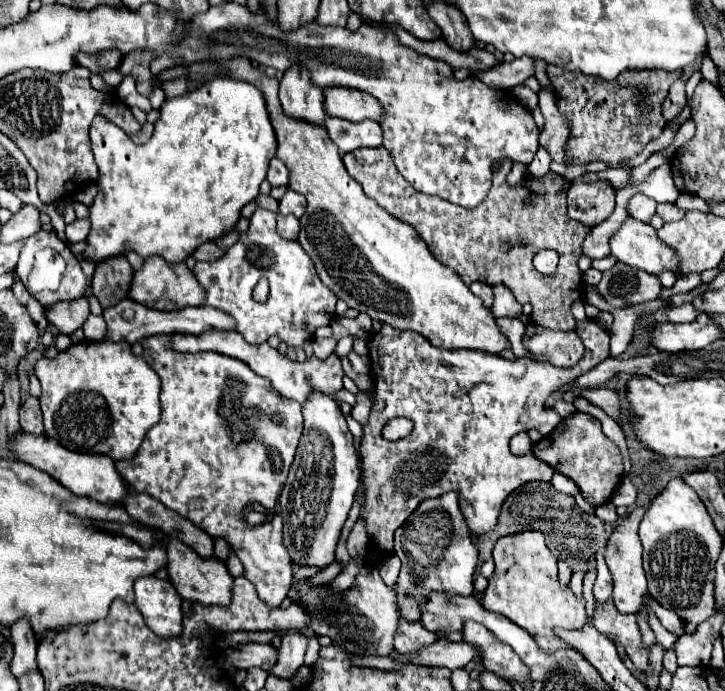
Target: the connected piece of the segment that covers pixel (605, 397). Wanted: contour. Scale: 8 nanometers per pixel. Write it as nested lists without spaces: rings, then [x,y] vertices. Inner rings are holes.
[[[607,387],[585,389],[585,393],[583,393],[583,397],[585,397],[589,403],[601,407],[607,415],[611,415],[613,419],[617,419],[617,417],[619,417],[619,405],[621,405],[621,403],[617,401],[615,395],[617,395],[617,393],[615,393],[613,389],[607,389]]]

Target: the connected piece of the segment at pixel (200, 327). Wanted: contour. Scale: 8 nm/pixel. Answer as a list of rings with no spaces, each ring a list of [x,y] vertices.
[[[131,299],[119,301],[115,307],[109,307],[103,311],[103,319],[107,323],[107,333],[105,333],[105,341],[127,341],[127,343],[135,343],[141,341],[145,337],[151,335],[171,335],[171,333],[203,333],[203,331],[231,331],[235,329],[235,319],[229,313],[223,313],[221,309],[213,309],[209,305],[203,307],[193,307],[193,309],[181,309],[181,311],[155,311],[149,309],[141,303],[135,303]]]

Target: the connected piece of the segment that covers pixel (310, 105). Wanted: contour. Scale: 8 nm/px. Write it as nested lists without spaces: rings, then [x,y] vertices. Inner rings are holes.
[[[291,65],[279,87],[279,99],[287,115],[323,125],[327,113],[323,109],[323,89],[311,85],[311,77],[303,65]]]

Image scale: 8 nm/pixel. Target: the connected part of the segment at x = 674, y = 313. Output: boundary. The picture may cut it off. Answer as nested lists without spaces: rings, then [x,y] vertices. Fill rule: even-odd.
[[[684,303],[678,307],[667,307],[666,315],[672,323],[690,323],[694,321],[699,311],[696,311],[692,303]]]

